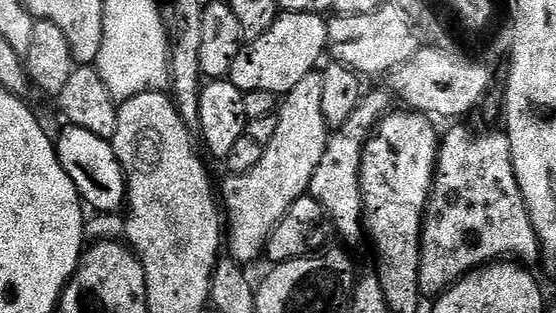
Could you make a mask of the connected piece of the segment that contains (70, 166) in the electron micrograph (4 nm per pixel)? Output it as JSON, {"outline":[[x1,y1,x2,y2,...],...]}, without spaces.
{"outline":[[67,124,60,130,55,140,55,153,69,178,73,178,73,186,77,186,79,198,88,209,96,208,99,214,115,214,124,207,127,199,127,179,123,173,121,162,117,162,117,154,111,141,97,134,89,134,89,130,81,130,81,126]]}

